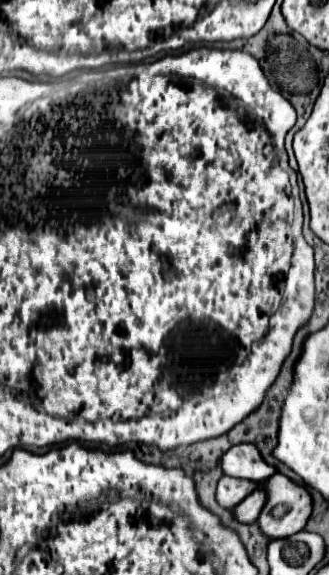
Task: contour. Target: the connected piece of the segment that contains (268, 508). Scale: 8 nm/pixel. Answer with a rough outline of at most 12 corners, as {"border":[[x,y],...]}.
{"border":[[274,473],[260,489],[256,523],[268,539],[304,529],[312,511],[306,487]]}

